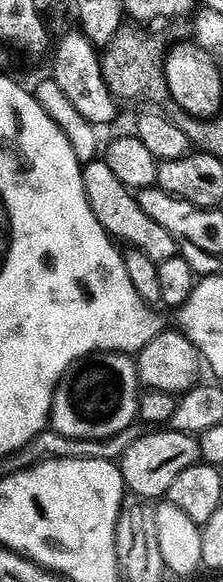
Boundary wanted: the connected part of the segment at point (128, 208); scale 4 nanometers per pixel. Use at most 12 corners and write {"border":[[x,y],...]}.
{"border":[[114,171],[90,177],[98,222],[155,263],[179,256],[172,234],[141,210]]}

